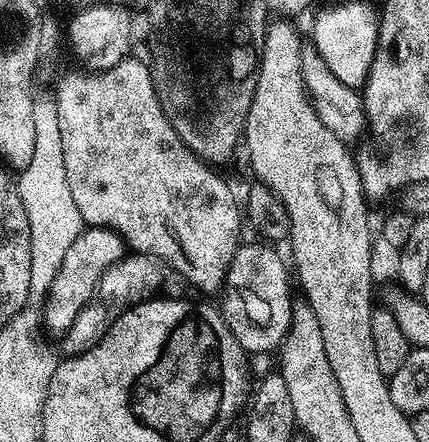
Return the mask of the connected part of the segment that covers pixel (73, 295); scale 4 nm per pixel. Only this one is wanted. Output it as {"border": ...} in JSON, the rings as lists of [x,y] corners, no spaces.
{"border":[[[90,226],[70,244],[66,257],[62,259],[62,268],[54,276],[50,284],[46,297],[43,299],[44,314],[42,310],[42,322],[49,326],[57,336],[67,334],[78,312],[96,294],[98,284],[102,276],[108,271],[113,264],[120,258],[125,257],[126,247],[123,239],[115,230],[103,230],[100,226]]]}

